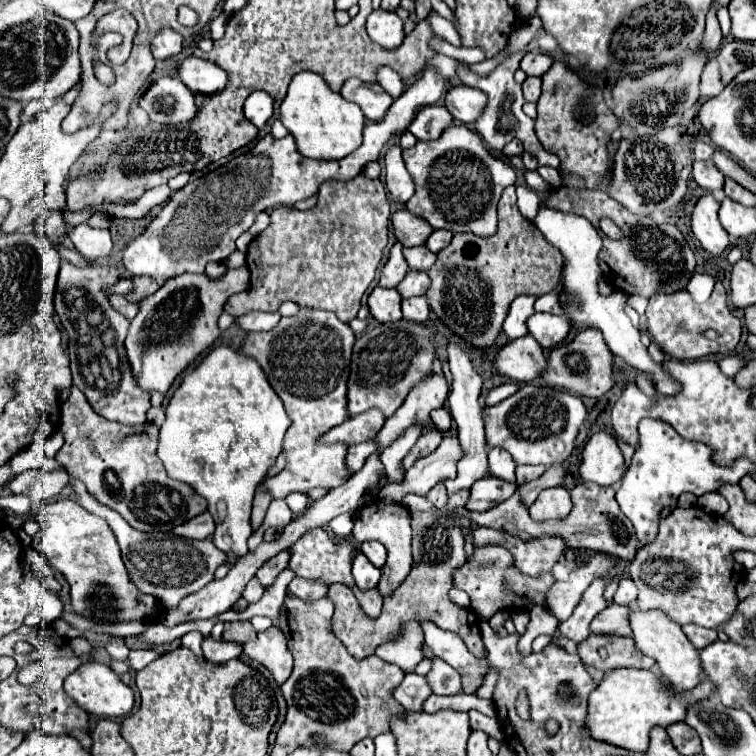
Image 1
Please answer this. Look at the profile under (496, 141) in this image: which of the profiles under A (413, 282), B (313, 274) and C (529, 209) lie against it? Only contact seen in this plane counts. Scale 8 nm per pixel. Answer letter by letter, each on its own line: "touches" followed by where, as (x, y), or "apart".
A: apart
B: apart
C: apart

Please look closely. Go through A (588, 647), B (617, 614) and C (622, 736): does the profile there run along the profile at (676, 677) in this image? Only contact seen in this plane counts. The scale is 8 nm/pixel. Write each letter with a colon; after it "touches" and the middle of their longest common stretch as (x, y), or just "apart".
A: touches (643, 653)
B: touches (628, 623)
C: touches (674, 685)

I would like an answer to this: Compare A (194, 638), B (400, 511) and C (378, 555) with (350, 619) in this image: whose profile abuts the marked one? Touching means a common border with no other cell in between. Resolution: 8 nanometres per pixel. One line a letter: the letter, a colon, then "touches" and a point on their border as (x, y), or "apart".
A: apart
B: touches (411, 559)
C: apart

